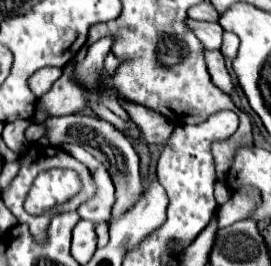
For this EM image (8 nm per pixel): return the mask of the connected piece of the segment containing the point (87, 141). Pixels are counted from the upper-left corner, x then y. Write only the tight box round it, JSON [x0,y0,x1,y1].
[42,114,144,222]

